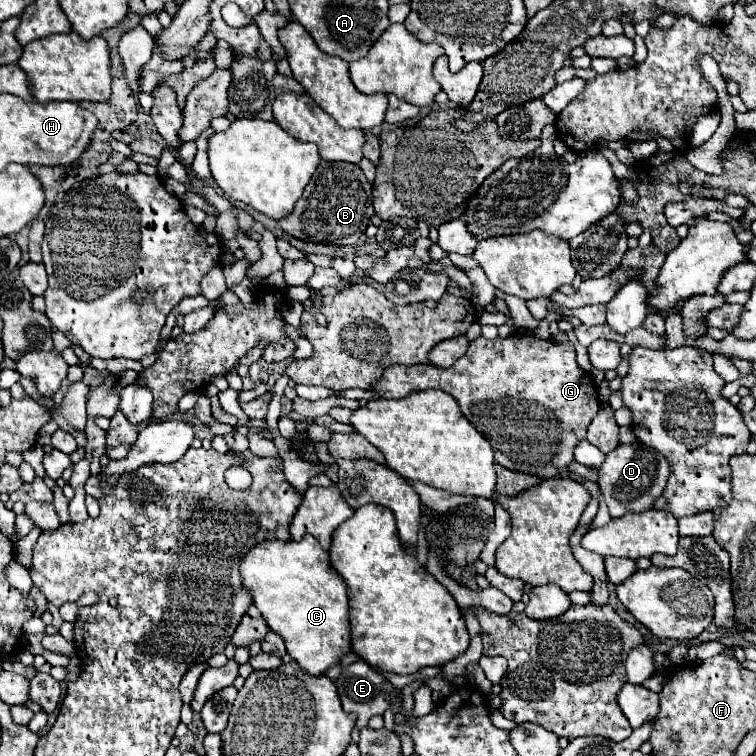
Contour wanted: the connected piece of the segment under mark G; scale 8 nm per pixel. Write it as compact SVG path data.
M524 332L494 340L478 336L470 342L464 358L460 358L452 368L438 368L432 364L392 366L372 386L372 390L380 398L404 398L412 392L430 388L442 390L458 402L462 414L476 426L476 430L482 432L482 436L494 448L496 464L540 478L552 478L558 476L560 470L566 470L566 466L574 460L574 446L586 438L586 428L600 408L598 392L590 376L576 364L574 346L570 342L558 344L550 340L540 340L534 334Z

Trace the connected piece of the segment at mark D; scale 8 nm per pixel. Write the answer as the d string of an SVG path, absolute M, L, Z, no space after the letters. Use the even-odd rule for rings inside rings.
M640 442L620 444L616 450L606 454L606 460L598 468L598 486L604 492L608 512L612 518L652 508L654 500L660 496L666 482L668 482L668 460L664 460L660 452L652 452L652 448L644 448L644 444Z

